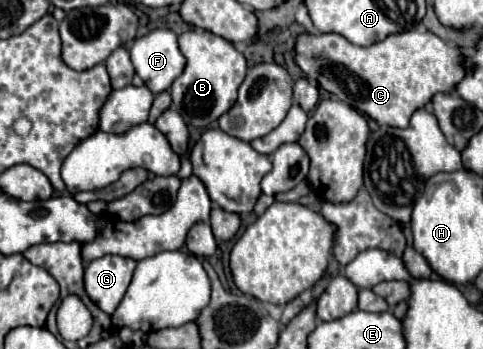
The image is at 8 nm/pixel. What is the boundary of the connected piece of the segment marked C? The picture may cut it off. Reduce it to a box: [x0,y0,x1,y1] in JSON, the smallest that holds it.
[293,29,465,127]

